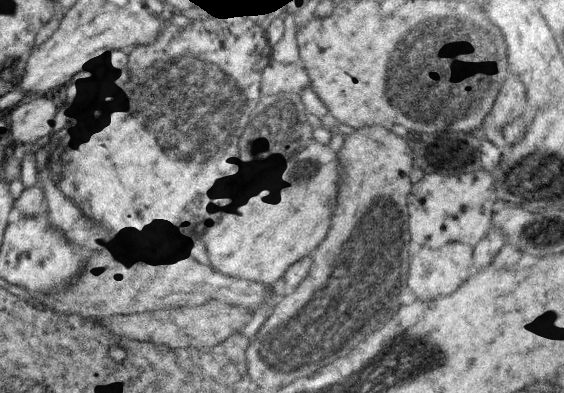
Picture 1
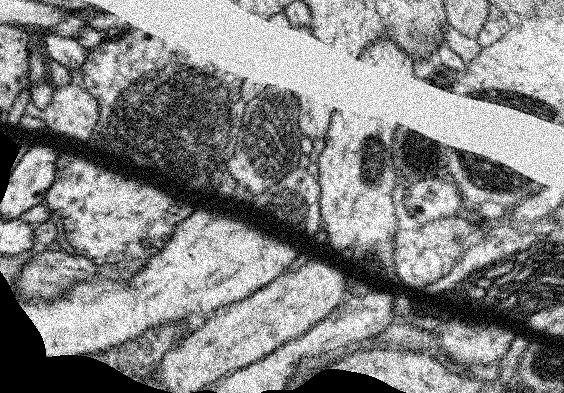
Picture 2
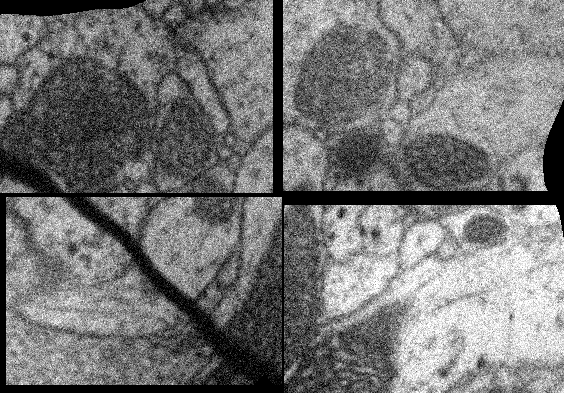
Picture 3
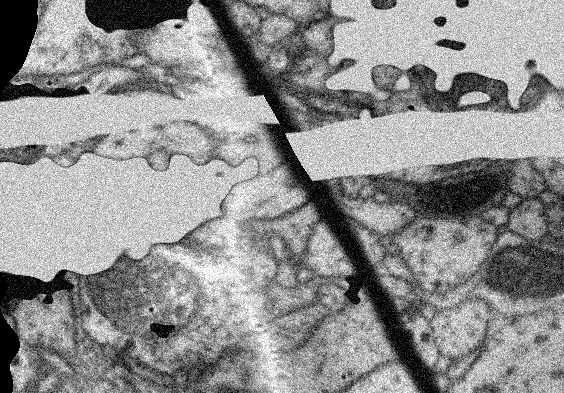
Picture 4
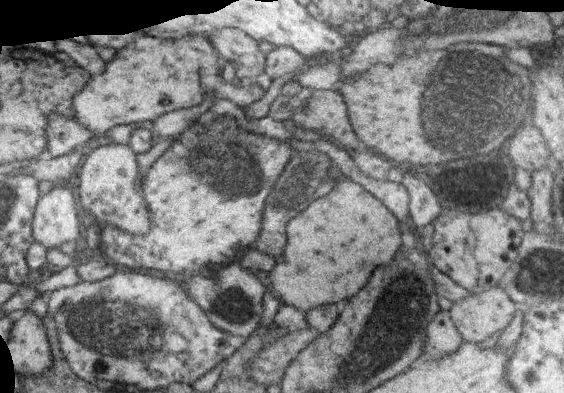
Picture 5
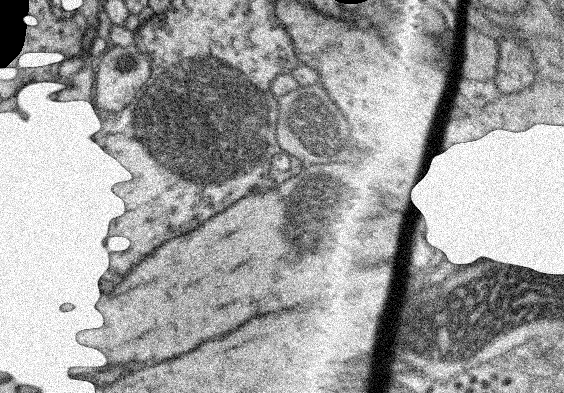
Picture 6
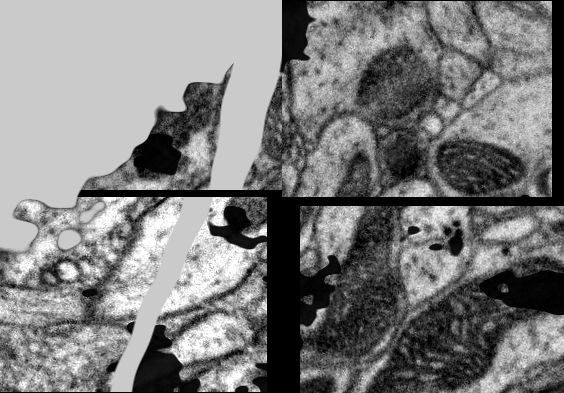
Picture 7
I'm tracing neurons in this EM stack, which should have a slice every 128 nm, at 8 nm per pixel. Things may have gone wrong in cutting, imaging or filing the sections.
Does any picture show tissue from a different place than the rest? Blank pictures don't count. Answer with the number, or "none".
none

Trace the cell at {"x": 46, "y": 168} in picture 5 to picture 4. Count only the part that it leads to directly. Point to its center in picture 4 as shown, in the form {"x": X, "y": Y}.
{"x": 98, "y": 87}

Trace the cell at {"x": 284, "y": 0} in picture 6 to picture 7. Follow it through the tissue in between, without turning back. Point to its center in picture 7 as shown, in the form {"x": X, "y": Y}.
{"x": 345, "y": 50}

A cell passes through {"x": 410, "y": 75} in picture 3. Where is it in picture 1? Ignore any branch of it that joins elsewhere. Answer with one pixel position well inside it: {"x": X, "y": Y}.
{"x": 512, "y": 101}

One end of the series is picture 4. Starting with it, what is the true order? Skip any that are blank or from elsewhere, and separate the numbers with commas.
4, 5, 1, 3, 7, 2, 6

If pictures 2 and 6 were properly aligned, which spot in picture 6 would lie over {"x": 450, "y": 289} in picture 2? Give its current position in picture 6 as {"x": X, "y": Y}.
{"x": 440, "y": 288}

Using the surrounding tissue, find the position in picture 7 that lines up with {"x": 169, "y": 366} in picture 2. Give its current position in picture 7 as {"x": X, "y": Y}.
{"x": 90, "y": 375}

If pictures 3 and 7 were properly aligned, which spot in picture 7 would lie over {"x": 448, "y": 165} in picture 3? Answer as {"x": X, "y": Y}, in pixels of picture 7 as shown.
{"x": 496, "y": 169}

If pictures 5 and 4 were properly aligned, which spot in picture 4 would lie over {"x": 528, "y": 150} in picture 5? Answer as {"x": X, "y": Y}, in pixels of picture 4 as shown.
{"x": 512, "y": 171}

